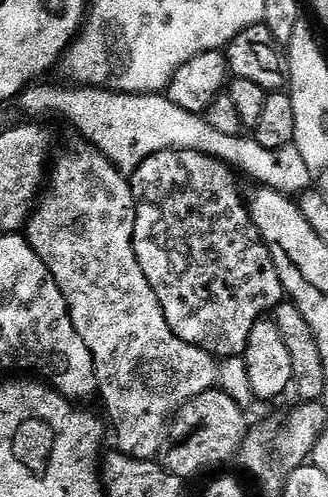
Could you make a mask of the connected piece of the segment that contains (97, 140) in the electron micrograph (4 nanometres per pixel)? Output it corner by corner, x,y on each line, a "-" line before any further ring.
31,84
18,93
16,105
26,114
38,114
41,110
55,110
58,114
70,118
71,122
87,137
85,138
95,149
98,149
104,157
113,163
117,170
130,176
134,171
148,160
156,152
165,150
198,150
201,154
211,154
214,158
221,159
222,162
232,167
235,171
247,174
250,178
258,181
259,187
275,190
281,194
291,196
301,196
312,186
312,172
305,162
304,156
298,151
297,146
291,144
279,150
269,150
264,148
252,136
242,134
229,134
220,132
217,128
212,128
208,124
205,116
193,114
192,112
172,104
172,100
167,98
165,93
157,94
122,94
119,90
107,90
100,86
79,86
77,84
62,84
66,86
38,86
42,84

